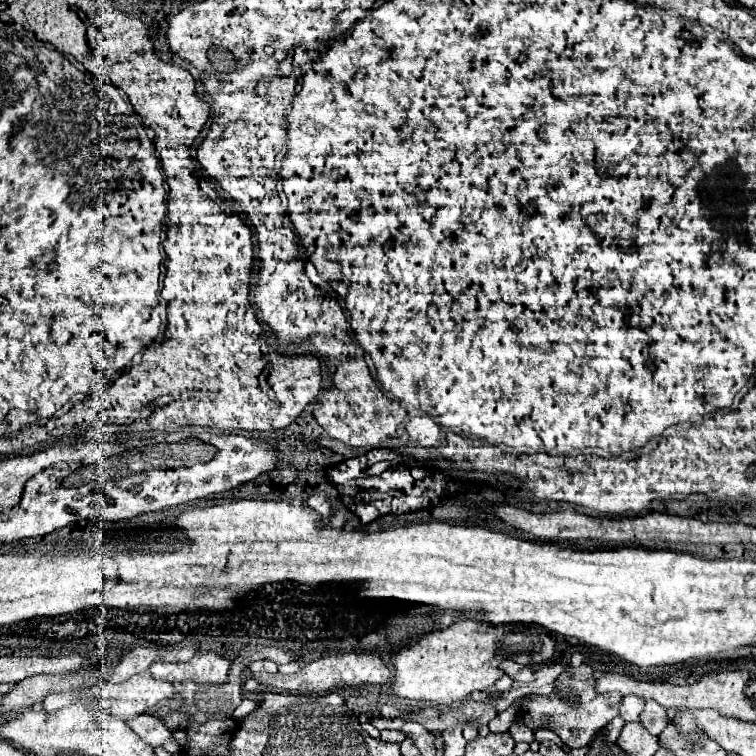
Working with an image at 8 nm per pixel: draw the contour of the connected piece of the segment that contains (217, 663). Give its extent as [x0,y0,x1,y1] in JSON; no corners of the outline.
[150,652,232,684]

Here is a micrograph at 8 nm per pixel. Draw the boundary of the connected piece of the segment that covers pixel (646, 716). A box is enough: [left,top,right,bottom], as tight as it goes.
[640,700,668,736]

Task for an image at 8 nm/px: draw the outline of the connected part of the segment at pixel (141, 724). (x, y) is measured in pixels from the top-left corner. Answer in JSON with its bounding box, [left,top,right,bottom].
[126,714,172,748]

